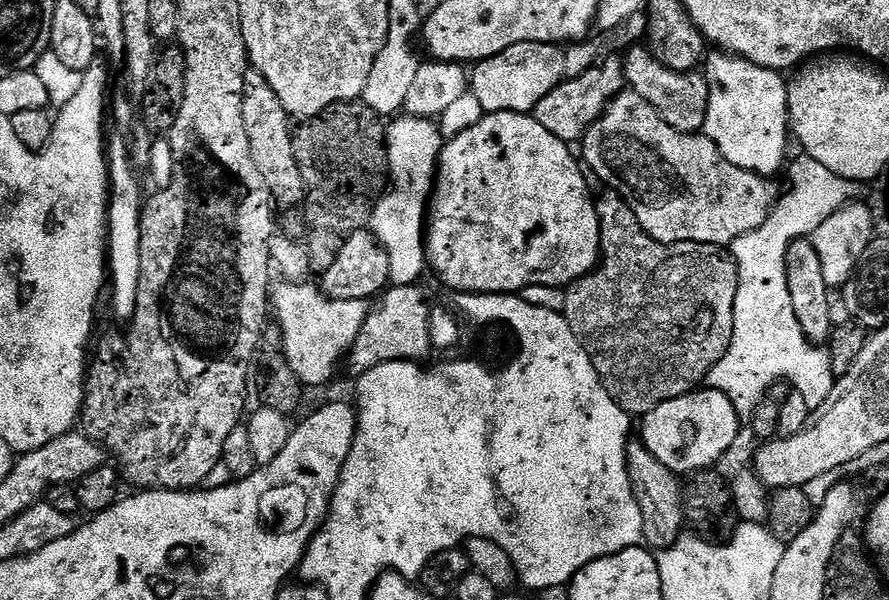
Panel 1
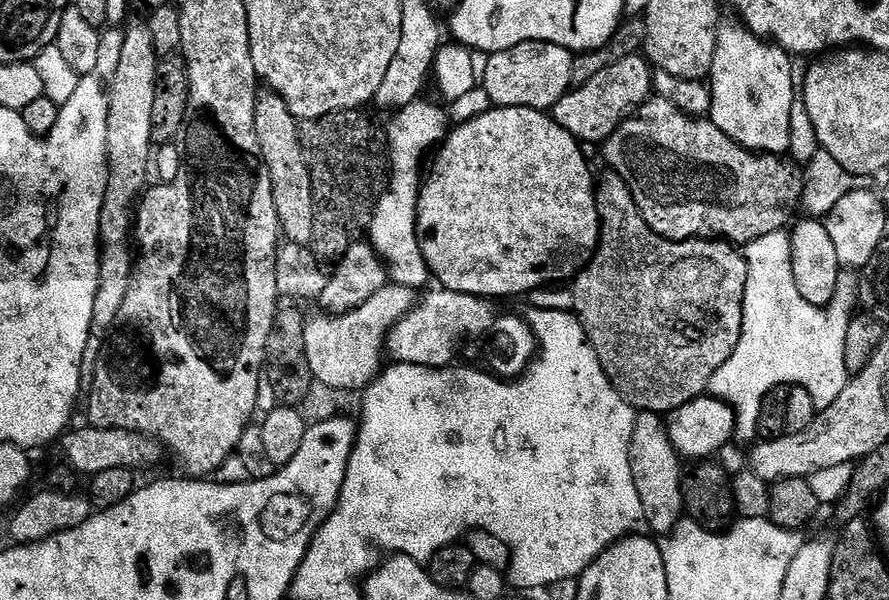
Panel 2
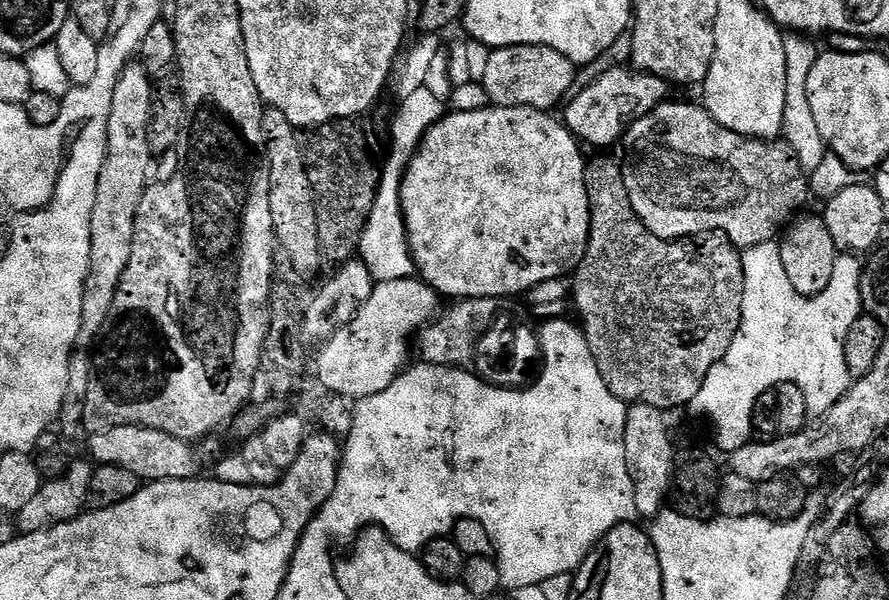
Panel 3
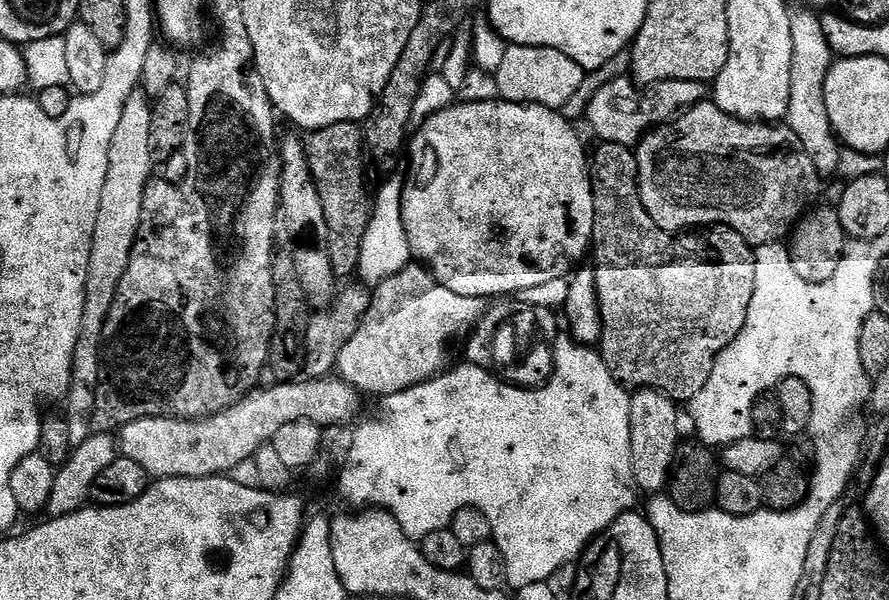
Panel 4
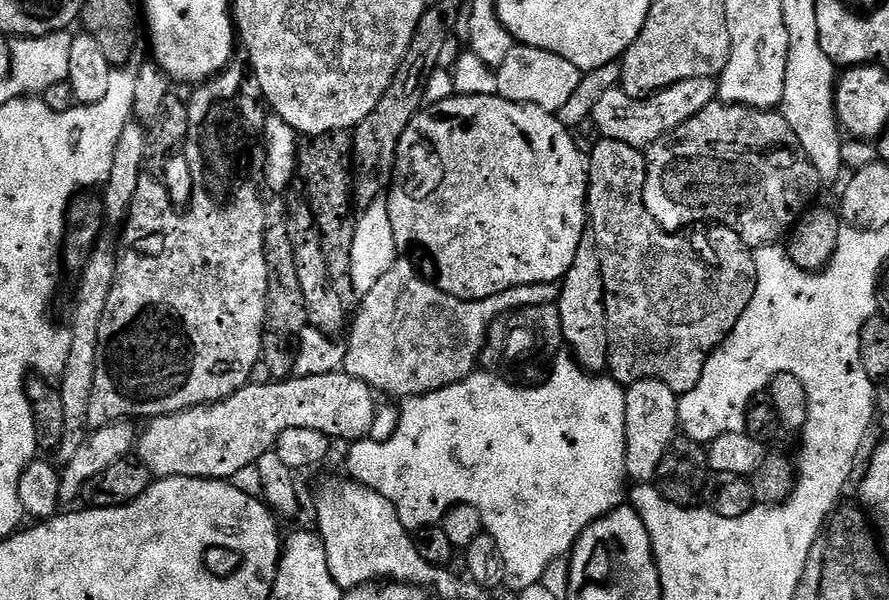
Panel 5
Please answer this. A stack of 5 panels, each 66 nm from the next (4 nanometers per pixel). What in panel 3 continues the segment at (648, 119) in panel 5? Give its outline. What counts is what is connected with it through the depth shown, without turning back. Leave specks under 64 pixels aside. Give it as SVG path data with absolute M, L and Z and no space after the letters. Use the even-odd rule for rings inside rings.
M635 66L609 70L567 101L562 119L577 140L585 145L593 144L596 150L608 150L611 144L619 145L623 141L624 133L632 124L665 103L669 99L668 91L670 85L667 80L642 72Z

